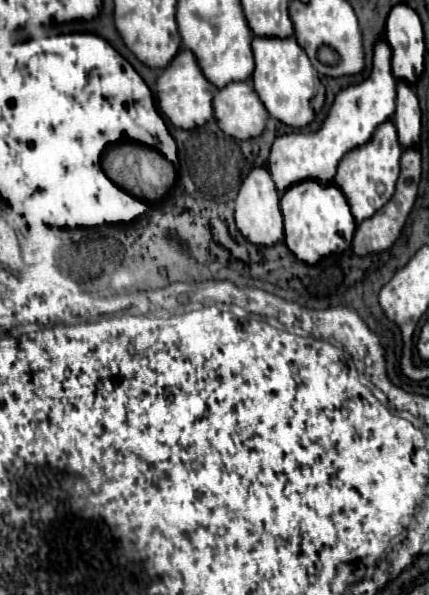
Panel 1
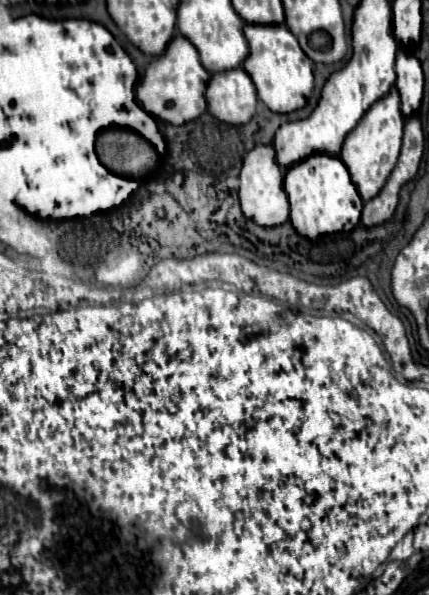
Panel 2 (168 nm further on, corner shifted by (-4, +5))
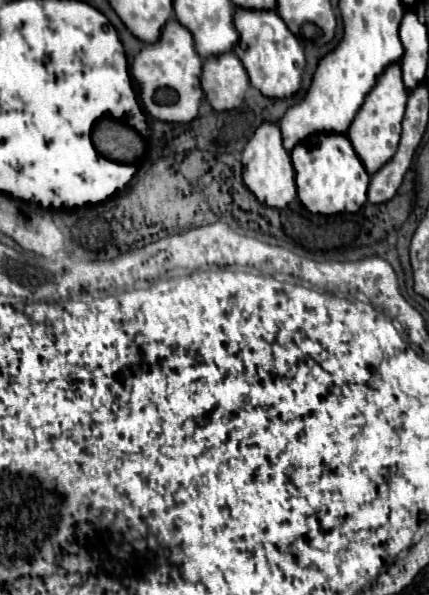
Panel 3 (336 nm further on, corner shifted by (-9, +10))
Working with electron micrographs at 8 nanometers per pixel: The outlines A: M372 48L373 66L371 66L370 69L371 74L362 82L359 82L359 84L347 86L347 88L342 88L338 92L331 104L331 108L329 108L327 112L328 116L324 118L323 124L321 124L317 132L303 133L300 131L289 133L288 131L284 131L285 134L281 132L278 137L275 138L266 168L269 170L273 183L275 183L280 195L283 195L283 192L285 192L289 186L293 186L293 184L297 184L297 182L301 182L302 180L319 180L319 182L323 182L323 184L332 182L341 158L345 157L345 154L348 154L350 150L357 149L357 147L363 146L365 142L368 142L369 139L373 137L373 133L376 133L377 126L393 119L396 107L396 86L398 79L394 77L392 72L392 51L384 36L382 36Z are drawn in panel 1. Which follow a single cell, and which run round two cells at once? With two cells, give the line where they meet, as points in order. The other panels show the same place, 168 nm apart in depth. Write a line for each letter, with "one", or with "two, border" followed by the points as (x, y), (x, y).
A: one

